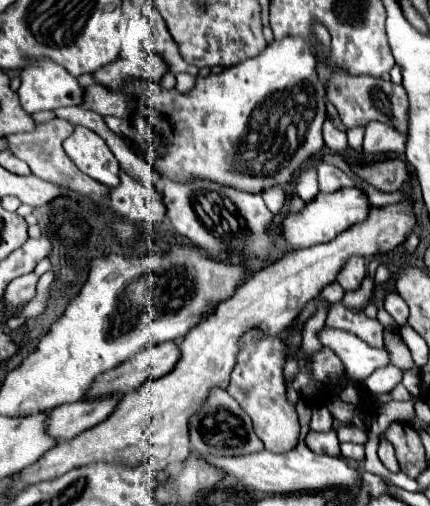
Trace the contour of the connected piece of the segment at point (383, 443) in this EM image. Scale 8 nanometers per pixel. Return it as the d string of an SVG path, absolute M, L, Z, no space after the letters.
M381 438L379 440L379 458L381 458L381 462L385 464L387 470L399 472L399 464L397 464L395 454L393 454L393 444L389 444L387 438Z

